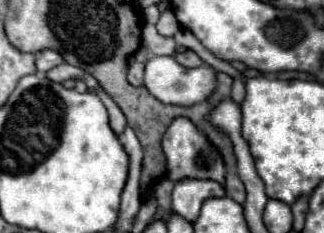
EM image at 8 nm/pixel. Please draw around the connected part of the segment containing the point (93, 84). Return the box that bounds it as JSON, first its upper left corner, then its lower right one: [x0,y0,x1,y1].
[47,63,101,91]

